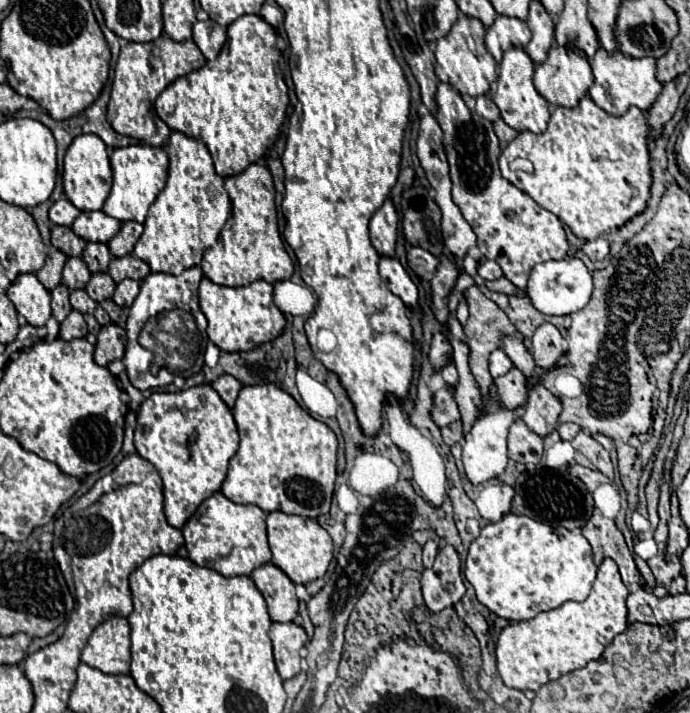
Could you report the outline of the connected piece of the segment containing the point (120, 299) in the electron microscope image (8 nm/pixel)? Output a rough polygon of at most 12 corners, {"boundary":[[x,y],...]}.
{"boundary":[[136,280],[116,286],[112,300],[120,308],[130,308],[138,296]]}

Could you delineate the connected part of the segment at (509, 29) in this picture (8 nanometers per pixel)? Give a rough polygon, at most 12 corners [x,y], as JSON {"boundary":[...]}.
{"boundary":[[498,14],[486,30],[486,48],[500,62],[512,46],[526,46],[524,20]]}

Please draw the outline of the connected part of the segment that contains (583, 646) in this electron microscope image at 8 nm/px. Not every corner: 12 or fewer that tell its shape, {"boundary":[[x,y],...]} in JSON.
{"boundary":[[614,560],[590,596],[508,624],[502,682],[538,690],[628,628]]}

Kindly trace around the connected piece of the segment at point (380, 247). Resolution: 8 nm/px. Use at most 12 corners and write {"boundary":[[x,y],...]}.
{"boundary":[[392,198],[370,218],[380,256],[394,256],[398,214]]}

